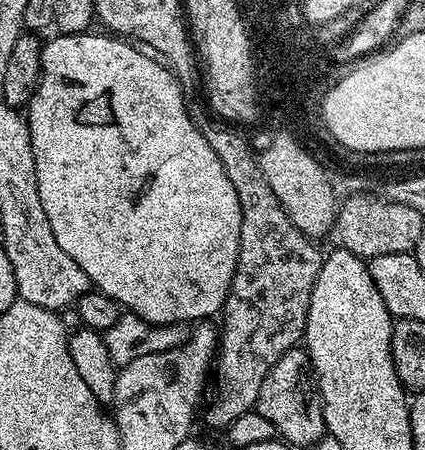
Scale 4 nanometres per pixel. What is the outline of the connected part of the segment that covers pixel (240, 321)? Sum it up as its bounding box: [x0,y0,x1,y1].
[202,124,322,432]

